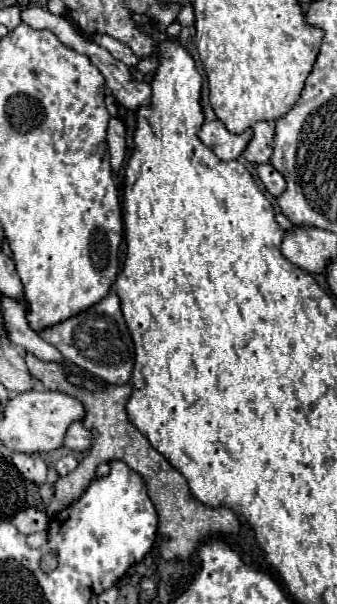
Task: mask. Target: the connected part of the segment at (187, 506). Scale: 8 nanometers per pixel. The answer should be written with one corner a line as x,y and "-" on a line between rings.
30,353
26,355
26,365
28,365
30,373
44,383
46,389
66,393
66,395
76,397
78,401
84,403
86,417
82,423
94,435
94,445
88,451
88,455
84,457
84,461
72,473
66,477
60,477
56,481
54,497
52,497
50,505
46,507
48,517
54,517
54,513
60,513
62,509
66,509
66,505
74,503
86,491
86,485
90,485
90,481
94,479
94,471
102,461
120,459
120,461
126,461
128,467
138,471
148,485
148,495
152,497
154,507
158,511
158,519
160,519
158,533
162,535
162,545
158,551
164,561
188,559
194,553
194,549
198,545
206,543
208,539
212,539
220,533
222,535
236,535
240,531
240,521
228,507
212,509
212,507
206,507
200,501
196,501
192,491
188,489
186,477
178,469
174,469
150,445
150,441
128,421
126,401
132,395
130,385
112,385
112,383
106,383
106,381
94,377
92,373
80,369
78,365
74,365
70,361
66,361
66,365
64,363
46,363
46,361
36,359

